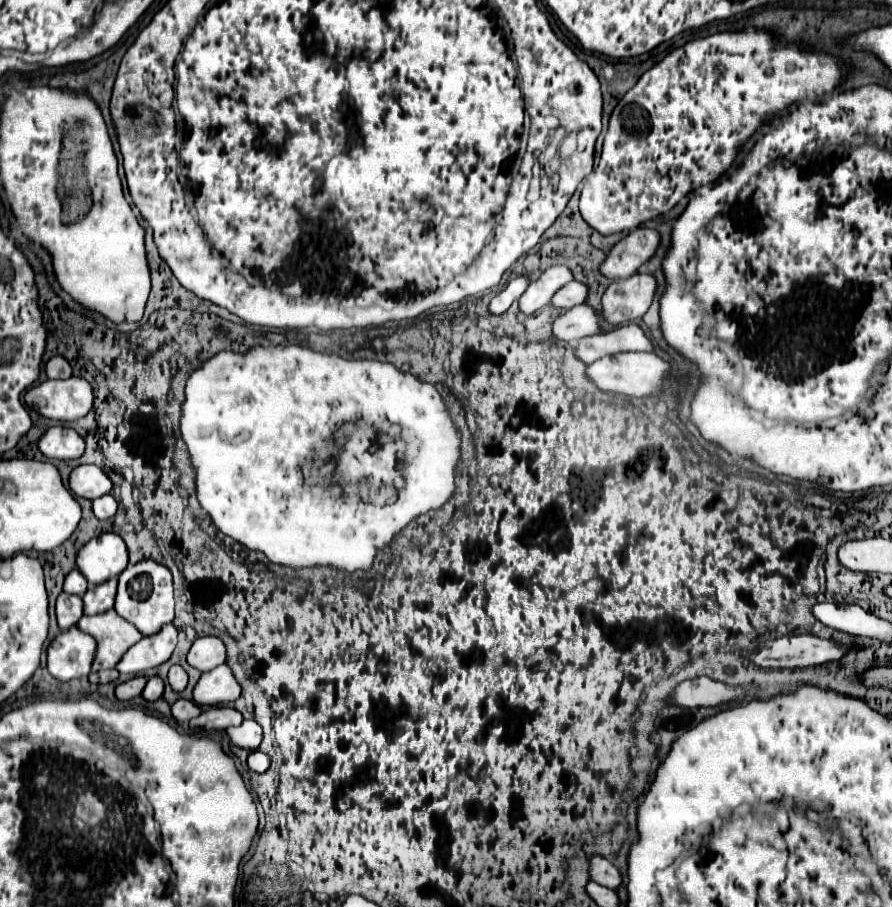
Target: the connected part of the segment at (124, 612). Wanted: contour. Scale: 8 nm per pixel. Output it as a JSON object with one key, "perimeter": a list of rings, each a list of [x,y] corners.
{"perimeter":[[[140,561],[134,567],[122,571],[118,579],[118,595],[116,595],[116,613],[130,621],[142,635],[156,635],[164,625],[174,619],[174,589],[172,589],[172,573],[152,561]]]}

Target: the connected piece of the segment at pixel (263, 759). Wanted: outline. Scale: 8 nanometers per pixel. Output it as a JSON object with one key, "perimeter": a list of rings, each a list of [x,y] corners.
{"perimeter":[[[250,751],[250,755],[248,755],[248,767],[258,771],[258,773],[264,773],[270,767],[270,755],[266,755],[262,751]]]}

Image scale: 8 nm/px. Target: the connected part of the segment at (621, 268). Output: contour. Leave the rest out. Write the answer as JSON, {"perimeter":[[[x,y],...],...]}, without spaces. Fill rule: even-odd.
{"perimeter":[[[646,227],[634,229],[626,239],[614,245],[610,255],[602,263],[602,275],[606,275],[608,279],[626,279],[628,275],[634,275],[640,265],[654,257],[658,245],[658,231]]]}

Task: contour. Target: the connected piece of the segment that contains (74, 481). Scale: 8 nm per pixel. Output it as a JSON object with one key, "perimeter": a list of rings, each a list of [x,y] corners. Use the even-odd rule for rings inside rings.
{"perimeter":[[[78,465],[70,473],[70,489],[78,497],[96,499],[112,489],[110,477],[96,465]]]}

